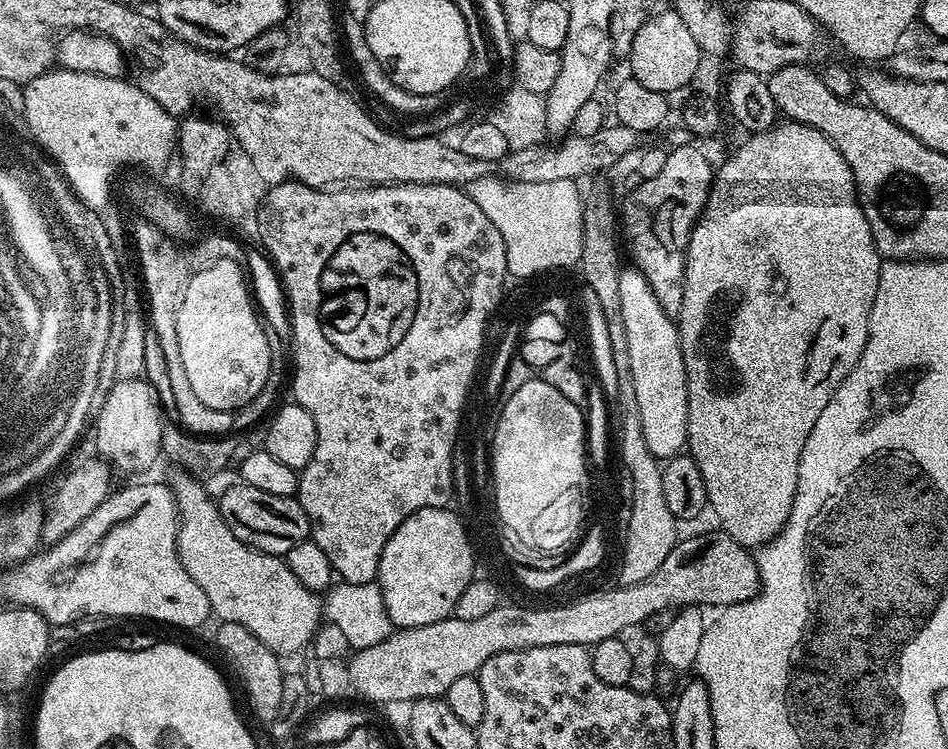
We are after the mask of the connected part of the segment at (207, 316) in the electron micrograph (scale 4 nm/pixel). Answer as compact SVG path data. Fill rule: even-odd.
M225 258L214 261L212 264L204 266L193 272L189 278L189 285L186 286L185 298L182 301L182 310L178 313L177 320L177 338L179 349L182 354L182 366L186 366L186 378L190 378L190 386L194 389L194 394L198 394L198 399L214 410L222 410L223 412L235 413L237 409L243 408L266 385L266 378L271 370L271 352L273 345L268 344L269 333L266 331L265 325L262 323L261 317L258 315L258 309L250 295L250 284L246 279L246 272L243 267L241 269L232 261L232 258Z

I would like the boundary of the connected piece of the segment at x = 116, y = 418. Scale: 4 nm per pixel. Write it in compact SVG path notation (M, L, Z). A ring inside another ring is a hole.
M120 378L105 392L108 393L104 401L102 396L94 416L98 432L94 441L95 451L117 473L146 471L156 459L161 459L160 439L166 425L163 419L160 420L160 400L156 397L155 386L147 384L144 378Z

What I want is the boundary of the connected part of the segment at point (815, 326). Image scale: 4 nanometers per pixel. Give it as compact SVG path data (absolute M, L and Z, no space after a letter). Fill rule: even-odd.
M780 122L765 132L751 133L747 139L748 141L746 141L721 168L719 165L719 167L715 169L708 201L704 203L704 209L700 211L700 217L696 220L696 224L693 226L692 232L688 236L688 251L684 253L684 289L682 290L682 306L678 313L678 327L680 330L682 358L686 362L686 382L688 383L687 451L694 458L694 462L698 462L698 470L702 470L702 482L706 482L708 503L711 511L716 511L716 520L720 523L717 525L719 525L726 534L730 534L730 538L737 540L741 546L749 550L756 550L770 543L770 541L784 529L784 524L792 513L792 504L796 500L796 487L798 486L798 470L800 469L802 446L806 446L806 438L810 434L810 430L814 430L814 422L818 422L818 414L822 414L822 410L826 410L826 402L830 402L834 390L843 382L846 378L846 374L850 374L850 370L854 370L858 358L862 358L862 350L866 346L866 338L868 337L870 310L874 306L874 298L878 294L878 278L880 277L882 257L876 250L876 243L872 237L872 231L870 230L870 222L866 222L866 214L864 213L861 201L858 199L856 181L852 178L850 166L842 158L842 154L834 146L834 142L830 142L830 138L826 138L821 132L805 124Z

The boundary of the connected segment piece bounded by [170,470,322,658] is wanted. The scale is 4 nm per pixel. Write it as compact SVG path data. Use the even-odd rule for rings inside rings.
M183 470L173 471L170 487L176 497L176 511L180 518L180 529L176 535L176 549L180 555L182 566L198 586L202 586L202 594L212 607L211 615L220 622L238 622L238 626L246 626L254 638L258 638L271 652L281 658L292 656L309 647L312 635L322 623L322 600L315 591L304 588L302 582L291 572L291 568L281 557L271 556L243 544L234 538L234 530L226 526L220 513L220 505L215 499L208 497L201 481Z

